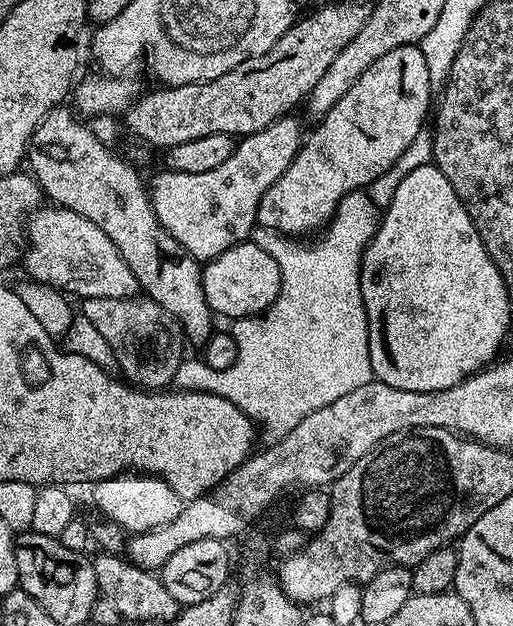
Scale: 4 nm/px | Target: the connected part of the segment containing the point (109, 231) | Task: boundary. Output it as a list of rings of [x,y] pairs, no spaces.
[[[68,107],[52,109],[40,120],[26,154],[26,165],[29,165],[27,168],[31,176],[40,185],[41,194],[47,200],[48,197],[52,200],[49,202],[53,206],[86,215],[90,223],[102,227],[110,243],[118,247],[118,255],[126,259],[126,267],[130,267],[130,272],[134,274],[139,292],[146,295],[147,300],[161,305],[180,324],[180,331],[189,346],[203,347],[214,332],[214,314],[203,294],[201,262],[192,257],[190,251],[186,251],[186,247],[182,247],[182,243],[178,243],[178,239],[174,239],[174,235],[170,235],[166,227],[162,227],[162,223],[158,223],[149,186],[140,178],[139,171],[130,162],[123,161],[118,154],[107,149],[79,120],[83,121]]]

